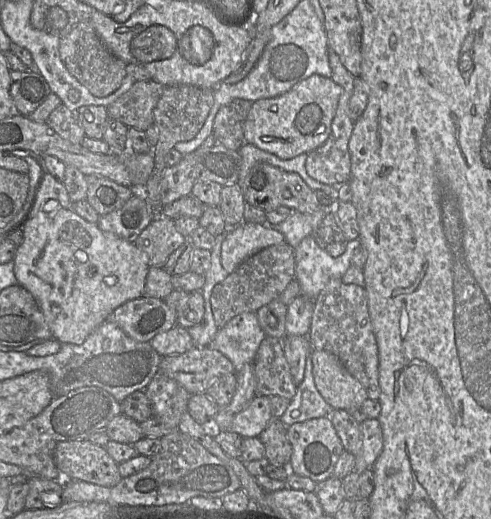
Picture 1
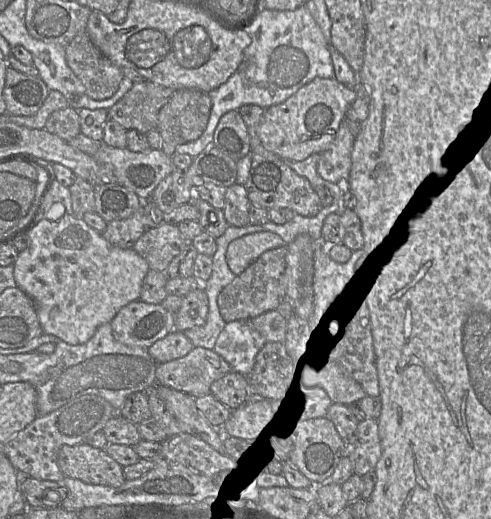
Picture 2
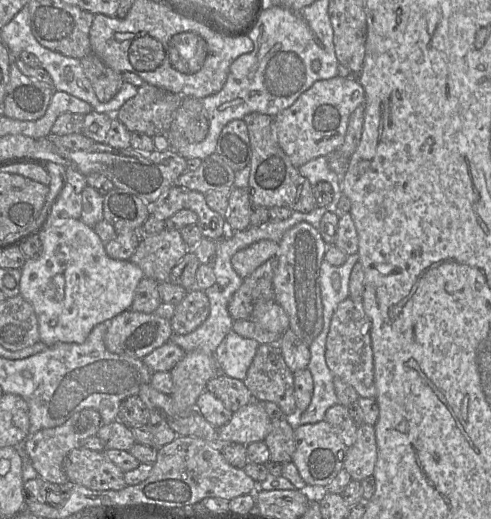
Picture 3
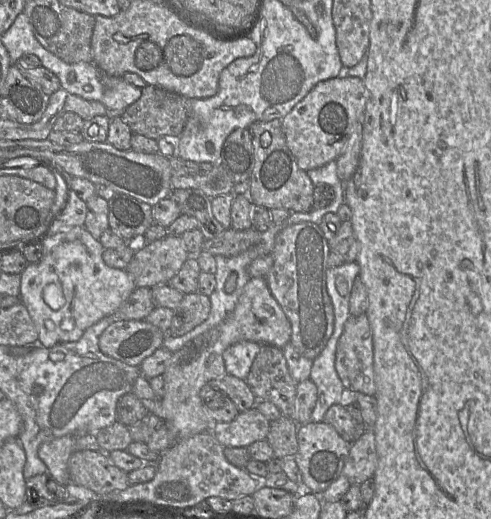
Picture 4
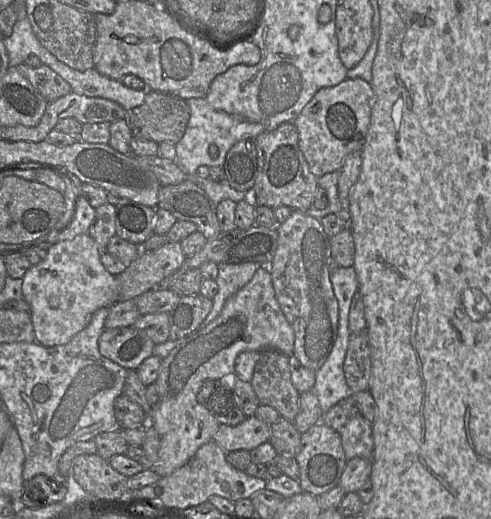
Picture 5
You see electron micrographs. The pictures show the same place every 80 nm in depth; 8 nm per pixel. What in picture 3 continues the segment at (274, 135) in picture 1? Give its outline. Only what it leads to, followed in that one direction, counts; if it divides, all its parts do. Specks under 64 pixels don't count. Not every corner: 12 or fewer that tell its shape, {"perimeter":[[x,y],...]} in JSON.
{"perimeter":[[318,80],[274,117],[296,169],[342,146],[365,91]]}

